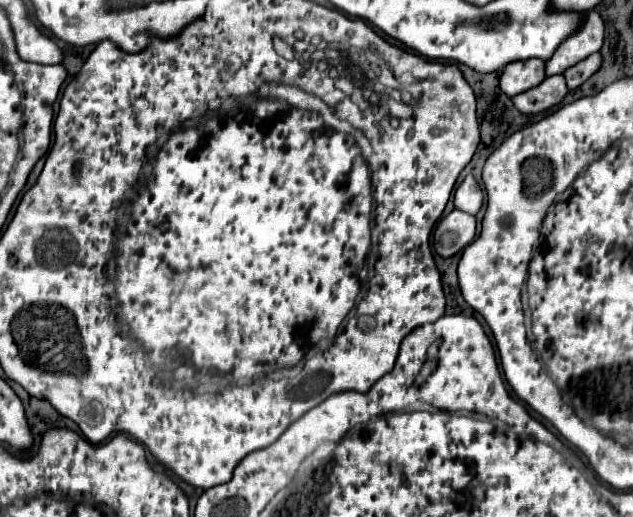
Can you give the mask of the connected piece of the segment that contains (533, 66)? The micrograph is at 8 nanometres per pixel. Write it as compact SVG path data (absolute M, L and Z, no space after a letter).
M537 58L529 60L515 60L509 62L499 76L499 88L513 98L519 92L525 92L545 80L545 62Z

